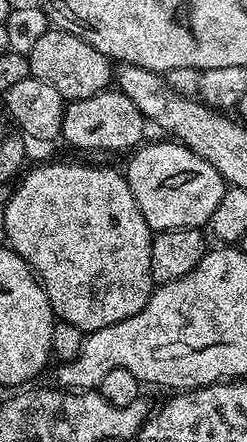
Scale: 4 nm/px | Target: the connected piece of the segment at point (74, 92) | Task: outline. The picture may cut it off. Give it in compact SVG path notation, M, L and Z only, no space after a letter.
M59 29L44 32L27 56L32 70L31 78L46 81L46 85L54 85L54 89L58 89L58 93L66 101L94 97L109 90L111 83L108 82L111 79L113 82L114 79L113 60L94 45L82 41L82 37L74 37Z

